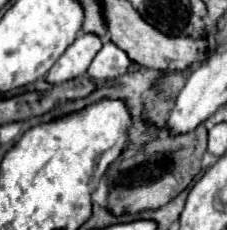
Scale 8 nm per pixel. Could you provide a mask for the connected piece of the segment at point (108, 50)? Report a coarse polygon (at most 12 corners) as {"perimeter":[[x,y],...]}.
{"perimeter":[[105,40],[87,74],[97,82],[127,74],[129,56]]}

